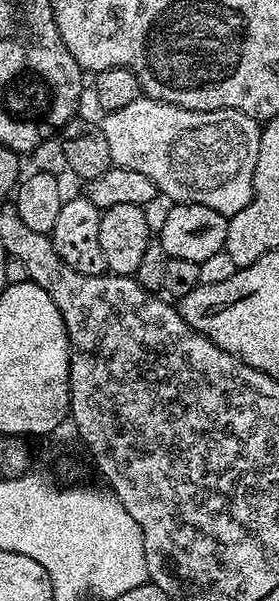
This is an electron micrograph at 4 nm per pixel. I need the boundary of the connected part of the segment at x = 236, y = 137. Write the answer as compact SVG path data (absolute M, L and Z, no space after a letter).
M144 96L136 98L127 108L108 111L104 115L105 119L100 119L99 125L103 136L107 136L107 145L111 148L113 165L122 166L123 168L135 168L135 172L143 172L143 176L149 177L151 182L157 186L158 195L165 194L170 199L170 203L190 202L191 204L203 204L207 208L215 208L215 212L226 216L232 216L243 208L253 198L253 177L255 176L255 160L259 156L259 140L261 139L261 126L258 119L248 118L243 112L238 110L182 110L175 104L160 102L154 98Z

